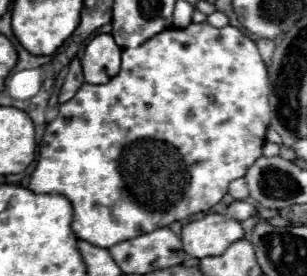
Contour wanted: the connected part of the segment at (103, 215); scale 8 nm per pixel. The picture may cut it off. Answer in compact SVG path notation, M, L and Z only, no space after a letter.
M208 22L190 24L186 28L168 28L138 48L126 48L121 56L121 70L108 84L102 86L82 84L70 102L58 106L58 116L46 126L44 138L38 147L38 161L30 176L28 188L36 194L42 192L64 194L74 206L74 222L72 222L74 234L80 240L86 240L100 248L110 248L118 242L136 238L140 234L148 234L156 228L170 226L176 220L184 220L192 214L206 212L224 198L224 194L228 192L228 184L236 178L242 178L246 170L262 156L262 146L266 142L266 128L270 124L268 94L270 94L268 72L258 52L258 46L248 34L242 34L240 28L234 26L214 28Z

